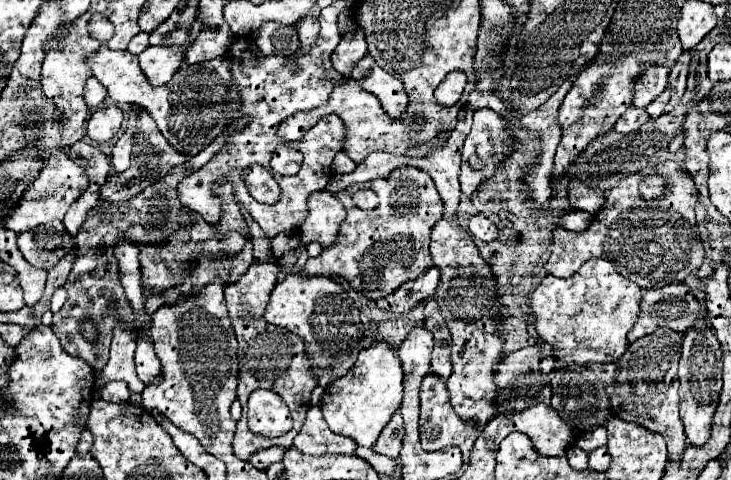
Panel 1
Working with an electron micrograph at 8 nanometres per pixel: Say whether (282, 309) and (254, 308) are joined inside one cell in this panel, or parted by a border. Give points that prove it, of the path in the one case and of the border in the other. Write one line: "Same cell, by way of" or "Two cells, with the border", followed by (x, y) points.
Two cells, with the border (280, 278), (276, 287), (272, 290), (270, 302), (268, 302), (264, 312), (264, 320), (268, 324), (281, 326), (293, 332), (304, 343)

